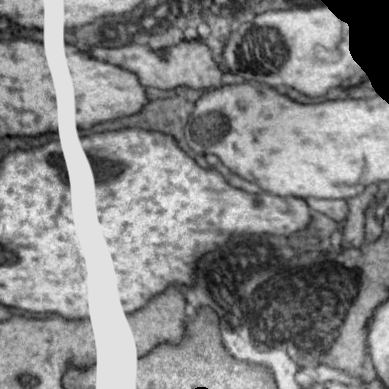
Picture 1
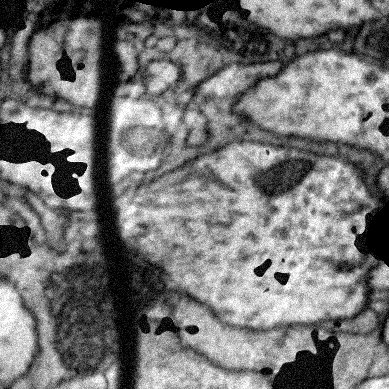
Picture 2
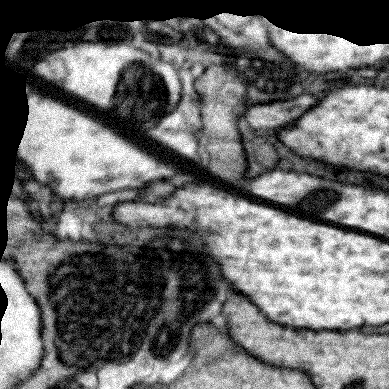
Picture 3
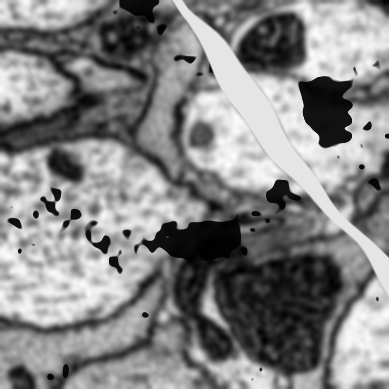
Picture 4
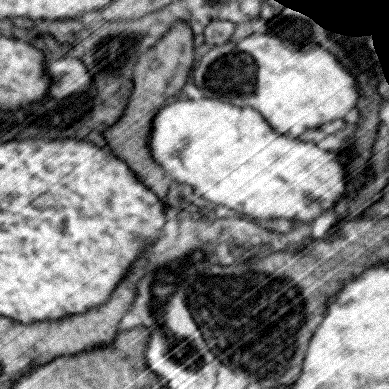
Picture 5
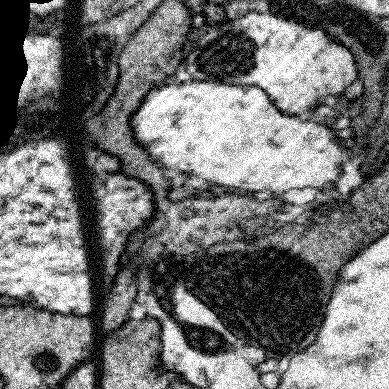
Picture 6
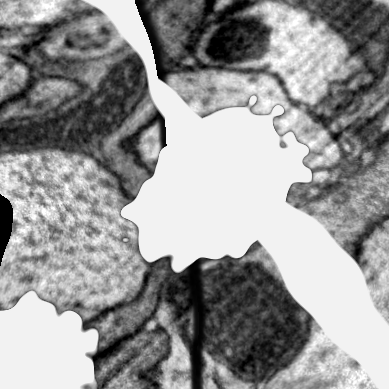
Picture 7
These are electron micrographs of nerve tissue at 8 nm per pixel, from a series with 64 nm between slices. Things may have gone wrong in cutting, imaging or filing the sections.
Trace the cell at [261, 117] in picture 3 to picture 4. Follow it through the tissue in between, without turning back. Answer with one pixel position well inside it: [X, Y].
[96, 79]

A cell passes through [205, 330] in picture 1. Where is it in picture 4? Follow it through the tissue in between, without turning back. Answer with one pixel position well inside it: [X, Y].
[153, 388]

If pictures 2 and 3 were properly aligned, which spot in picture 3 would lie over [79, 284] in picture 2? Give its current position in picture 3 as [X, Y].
[71, 278]

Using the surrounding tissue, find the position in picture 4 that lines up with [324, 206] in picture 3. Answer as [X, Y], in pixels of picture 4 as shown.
[62, 170]

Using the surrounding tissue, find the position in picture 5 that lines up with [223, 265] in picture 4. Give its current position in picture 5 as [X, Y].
[205, 273]

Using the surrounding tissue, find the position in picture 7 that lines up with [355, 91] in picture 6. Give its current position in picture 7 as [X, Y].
[372, 79]

